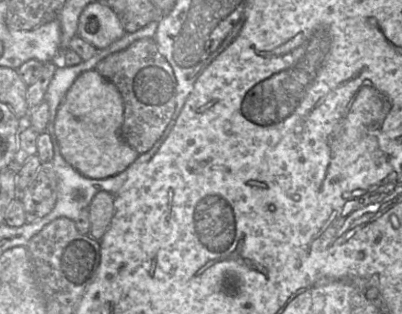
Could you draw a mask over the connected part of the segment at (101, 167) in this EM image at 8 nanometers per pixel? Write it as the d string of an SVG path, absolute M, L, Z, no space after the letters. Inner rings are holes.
M96 70L81 73L67 91L56 113L55 136L60 153L75 170L92 179L112 177L138 157L121 135L123 99L117 87Z

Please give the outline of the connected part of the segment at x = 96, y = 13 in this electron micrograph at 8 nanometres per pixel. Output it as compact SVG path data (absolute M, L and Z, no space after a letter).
M100 2L89 3L79 16L77 35L97 50L108 47L125 33L113 10Z

